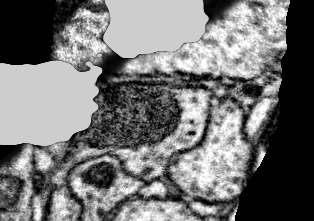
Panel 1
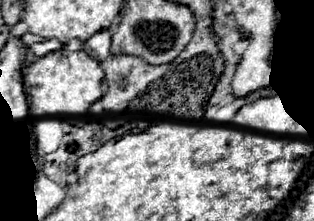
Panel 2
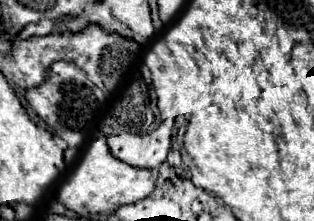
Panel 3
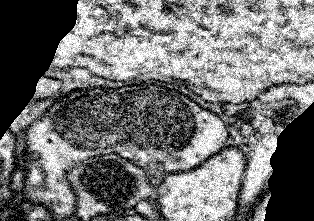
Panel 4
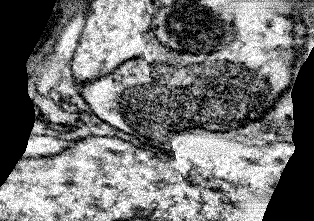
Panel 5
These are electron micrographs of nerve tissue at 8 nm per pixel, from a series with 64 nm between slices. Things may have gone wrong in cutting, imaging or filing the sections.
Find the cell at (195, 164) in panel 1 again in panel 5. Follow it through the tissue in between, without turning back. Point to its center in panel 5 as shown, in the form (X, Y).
(115, 29)

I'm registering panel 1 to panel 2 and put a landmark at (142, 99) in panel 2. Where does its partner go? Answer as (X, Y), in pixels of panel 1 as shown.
(148, 137)

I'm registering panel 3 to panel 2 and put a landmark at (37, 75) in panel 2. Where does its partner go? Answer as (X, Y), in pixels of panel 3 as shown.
(76, 201)

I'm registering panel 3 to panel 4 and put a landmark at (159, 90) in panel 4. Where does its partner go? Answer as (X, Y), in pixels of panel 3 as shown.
(148, 98)

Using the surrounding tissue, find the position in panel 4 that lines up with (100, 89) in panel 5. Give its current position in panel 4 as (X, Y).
(213, 147)

